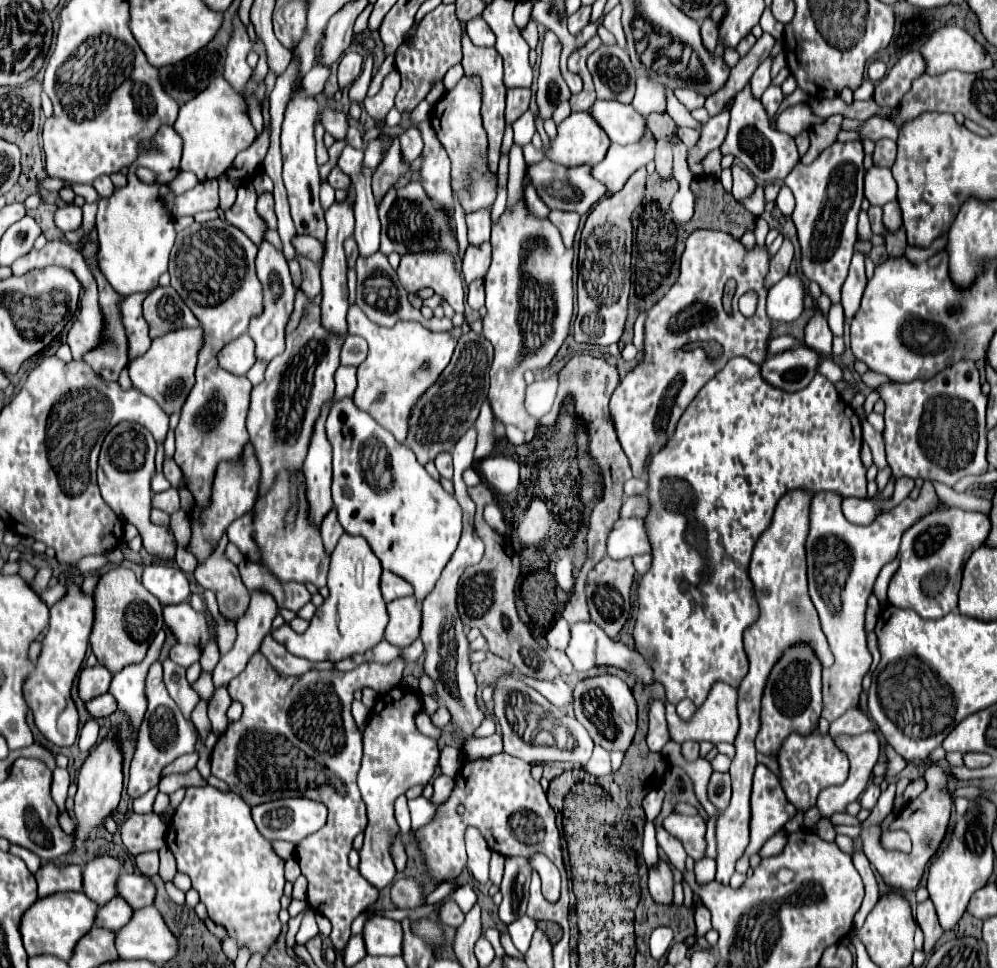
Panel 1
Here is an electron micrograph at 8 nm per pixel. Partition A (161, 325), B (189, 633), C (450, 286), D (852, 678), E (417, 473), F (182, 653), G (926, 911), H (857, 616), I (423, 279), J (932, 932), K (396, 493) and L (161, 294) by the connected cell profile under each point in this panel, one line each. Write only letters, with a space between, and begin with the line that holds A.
A L
B
C I
D H
E K
F
G J

